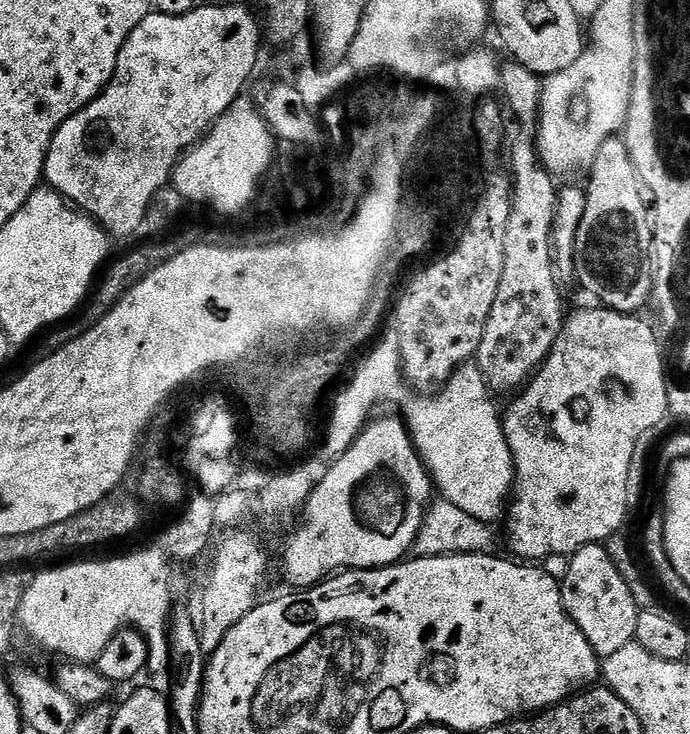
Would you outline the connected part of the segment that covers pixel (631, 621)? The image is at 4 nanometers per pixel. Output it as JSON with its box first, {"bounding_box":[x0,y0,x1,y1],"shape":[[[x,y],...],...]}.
{"bounding_box":[560,543,641,657],"shape":[[[603,543],[587,544],[572,553],[560,593],[569,618],[586,634],[586,642],[590,642],[597,657],[616,654],[622,646],[635,641],[641,609],[634,602],[634,594],[630,594],[630,586],[626,586],[622,574],[618,574],[618,566],[610,562],[610,554]]]}

